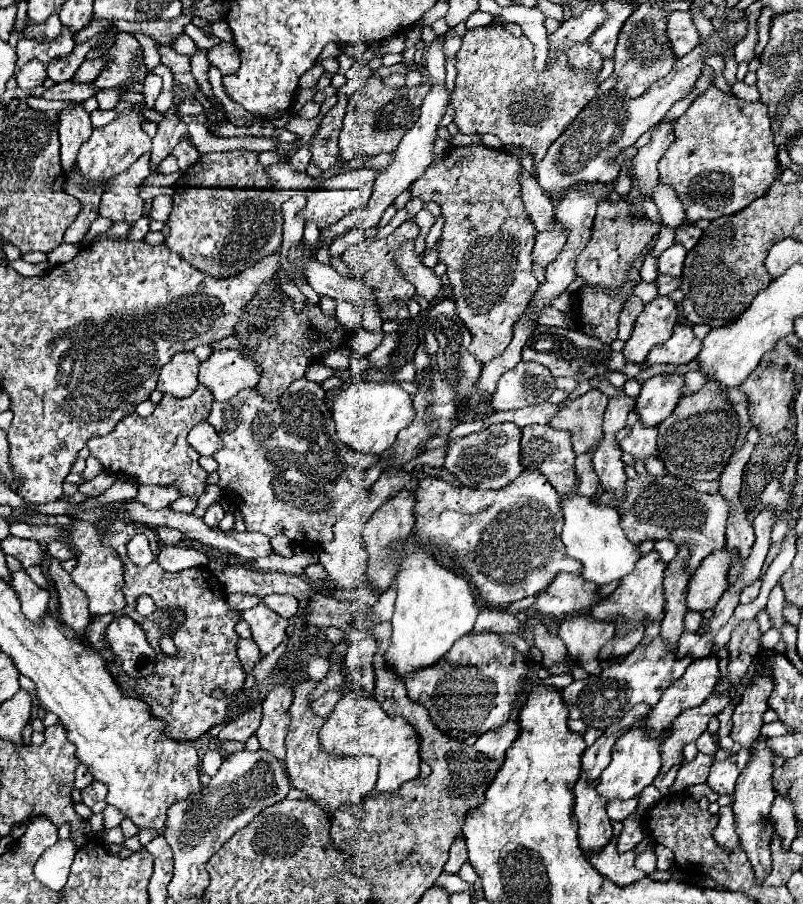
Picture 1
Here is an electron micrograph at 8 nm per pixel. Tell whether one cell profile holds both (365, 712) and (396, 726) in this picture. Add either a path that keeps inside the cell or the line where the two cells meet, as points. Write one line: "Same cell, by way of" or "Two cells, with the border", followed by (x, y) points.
Same cell, by way of (380, 726)

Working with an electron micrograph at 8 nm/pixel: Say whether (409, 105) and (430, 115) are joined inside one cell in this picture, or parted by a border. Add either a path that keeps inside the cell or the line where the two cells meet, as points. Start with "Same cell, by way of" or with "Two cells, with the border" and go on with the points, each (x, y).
Two cells, with the border (394, 153), (405, 133), (417, 123), (422, 102), (425, 100), (426, 94), (430, 93), (432, 84)

